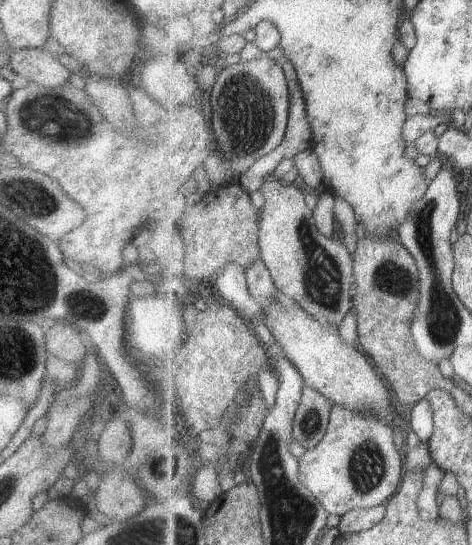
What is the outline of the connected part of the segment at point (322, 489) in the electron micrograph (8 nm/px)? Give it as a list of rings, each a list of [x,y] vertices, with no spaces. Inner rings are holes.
[[[334,403],[325,438],[298,459],[301,484],[329,514],[341,519],[349,511],[388,503],[397,493],[405,474],[404,451],[396,449],[392,425]]]

